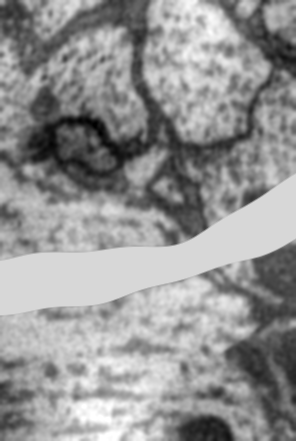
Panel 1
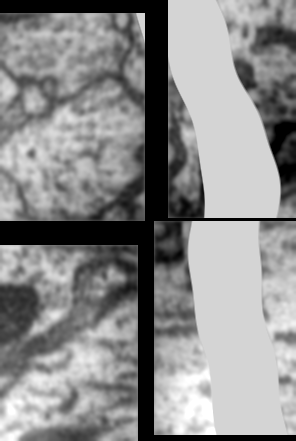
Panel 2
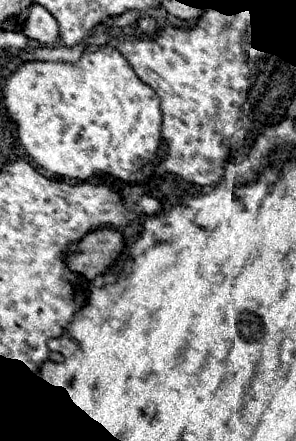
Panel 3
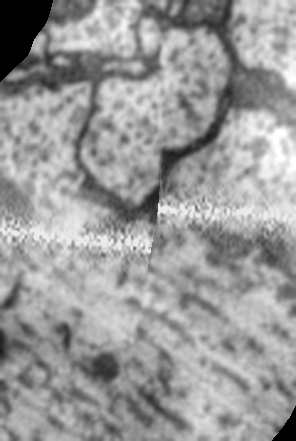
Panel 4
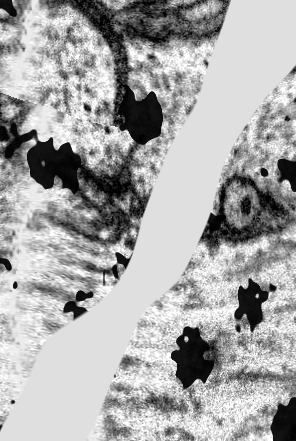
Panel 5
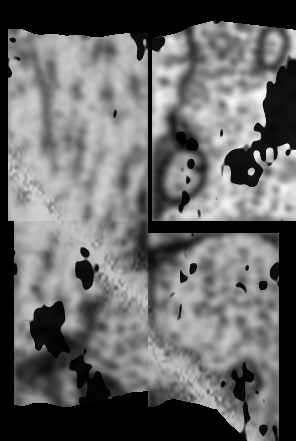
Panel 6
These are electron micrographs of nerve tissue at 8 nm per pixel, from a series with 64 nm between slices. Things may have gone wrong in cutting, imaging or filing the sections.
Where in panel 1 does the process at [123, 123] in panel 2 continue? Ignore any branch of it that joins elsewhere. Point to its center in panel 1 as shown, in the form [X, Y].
[197, 64]

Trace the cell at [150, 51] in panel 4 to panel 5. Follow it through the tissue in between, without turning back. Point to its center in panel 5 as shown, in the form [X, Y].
[2, 33]

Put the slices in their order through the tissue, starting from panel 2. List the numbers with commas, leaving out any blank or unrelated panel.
2, 1, 4, 3, 6, 5

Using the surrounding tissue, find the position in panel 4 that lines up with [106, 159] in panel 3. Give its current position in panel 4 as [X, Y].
[149, 180]

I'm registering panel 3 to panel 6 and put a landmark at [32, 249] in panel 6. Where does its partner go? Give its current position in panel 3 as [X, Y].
[274, 251]

